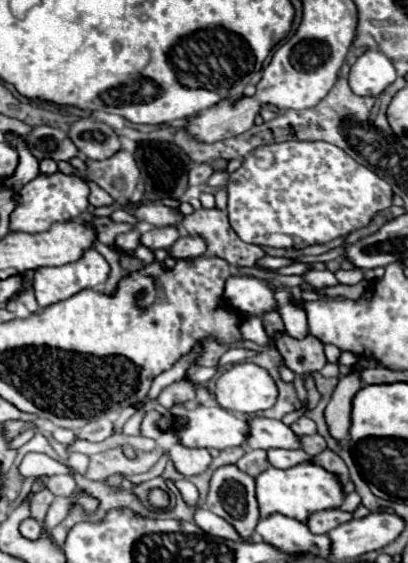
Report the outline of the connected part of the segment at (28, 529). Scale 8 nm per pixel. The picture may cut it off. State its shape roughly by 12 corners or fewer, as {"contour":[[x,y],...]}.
{"contour":[[26,518],[20,534],[28,540],[40,538],[40,522]]}

